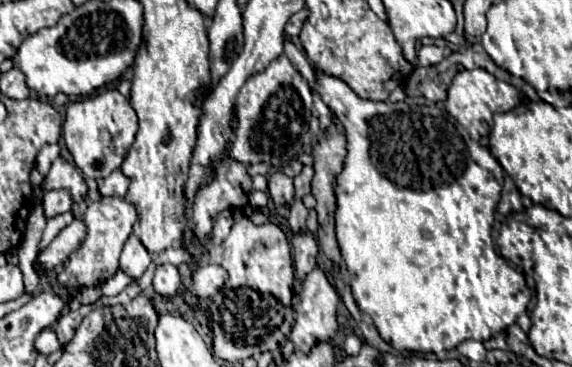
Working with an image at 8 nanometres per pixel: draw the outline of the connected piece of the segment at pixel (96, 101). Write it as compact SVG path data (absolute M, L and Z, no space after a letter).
M116 89L104 91L94 97L86 97L82 101L68 103L66 121L62 127L66 147L74 157L76 167L92 179L108 177L114 169L118 169L134 143L138 131L136 111L130 107L128 99L122 97Z

